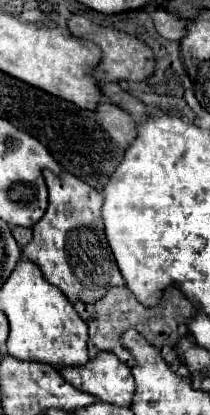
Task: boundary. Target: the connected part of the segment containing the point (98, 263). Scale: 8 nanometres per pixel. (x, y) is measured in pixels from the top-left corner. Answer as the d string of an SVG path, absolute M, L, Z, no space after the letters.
M44 171L44 179L50 193L48 209L34 225L34 239L22 247L22 253L40 267L44 279L58 287L70 303L96 303L110 287L126 283L104 235L102 195L70 173L58 177Z

